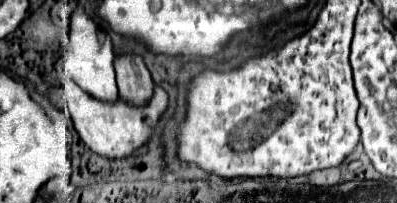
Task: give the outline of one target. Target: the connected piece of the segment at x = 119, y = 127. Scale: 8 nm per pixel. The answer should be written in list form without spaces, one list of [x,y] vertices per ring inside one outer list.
[[[63,74],[61,78],[61,92],[63,92],[63,106],[69,110],[75,130],[79,132],[81,140],[91,148],[91,152],[107,158],[107,160],[125,160],[131,158],[141,146],[145,146],[153,134],[153,128],[157,126],[159,118],[165,114],[169,106],[167,92],[161,86],[155,86],[155,94],[147,106],[133,108],[125,104],[123,100],[117,100],[113,104],[95,100],[87,92],[83,92],[69,74]]]

